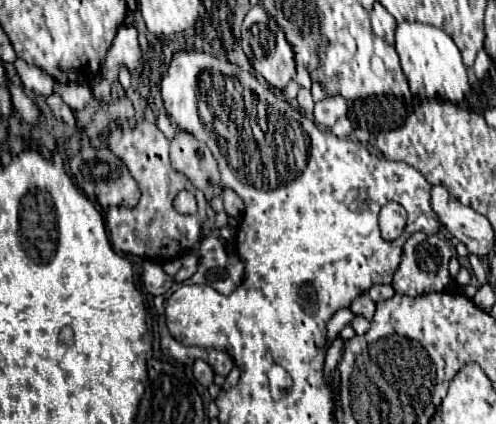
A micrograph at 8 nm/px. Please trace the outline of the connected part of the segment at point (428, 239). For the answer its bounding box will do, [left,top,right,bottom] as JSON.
[393,233,453,297]

